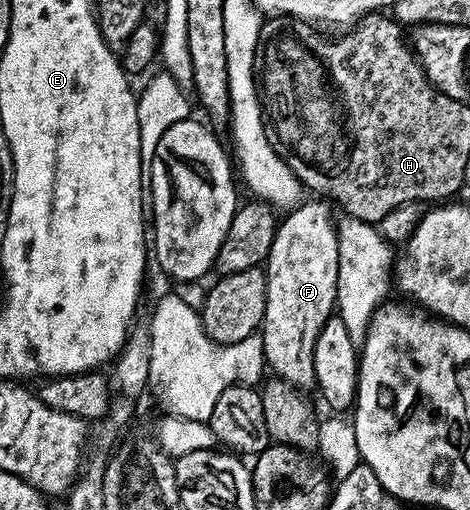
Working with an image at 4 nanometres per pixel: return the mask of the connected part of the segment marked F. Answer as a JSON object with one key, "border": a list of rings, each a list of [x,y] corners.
{"border":[[[322,199],[303,200],[297,207],[291,208],[281,218],[276,235],[272,239],[270,253],[264,262],[266,275],[266,306],[260,336],[262,353],[266,356],[266,365],[275,378],[290,385],[308,387],[314,385],[314,352],[316,335],[324,323],[335,312],[337,303],[337,235],[335,218],[330,218],[331,206]]]}

